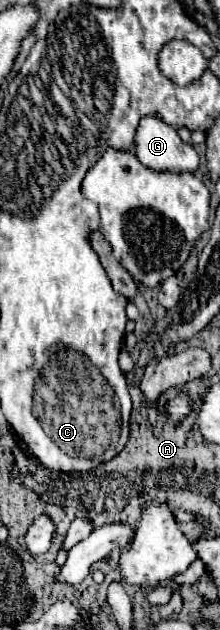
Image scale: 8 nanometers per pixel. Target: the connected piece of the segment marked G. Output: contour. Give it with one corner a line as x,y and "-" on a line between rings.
155,116
143,118
135,136
135,156
143,166
157,172
193,172
199,166
199,156
191,144
181,142
175,128

